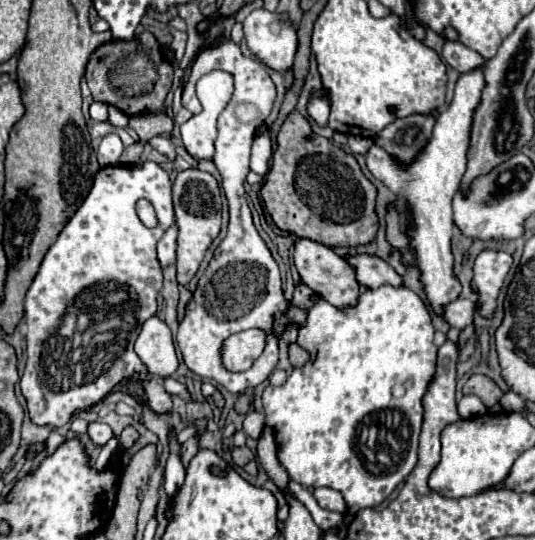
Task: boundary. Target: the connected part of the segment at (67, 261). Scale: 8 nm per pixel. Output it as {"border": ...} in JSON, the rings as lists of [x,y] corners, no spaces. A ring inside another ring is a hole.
{"border":[[[142,161],[140,167],[102,167],[94,177],[94,185],[82,207],[74,213],[74,219],[66,223],[56,243],[46,253],[24,303],[28,361],[20,379],[20,389],[26,397],[34,425],[58,429],[70,421],[74,411],[90,409],[102,401],[120,381],[142,381],[148,375],[146,365],[138,359],[132,347],[140,325],[152,317],[158,307],[156,297],[162,287],[162,269],[156,259],[156,243],[174,223],[170,187],[168,173],[154,161]],[[140,197],[148,199],[156,209],[158,225],[154,229],[148,229],[136,215],[136,201]]]}

